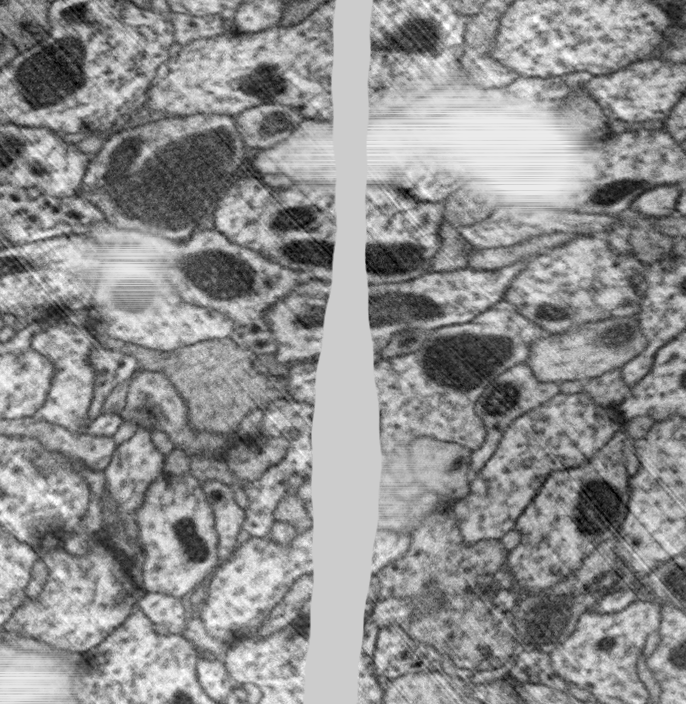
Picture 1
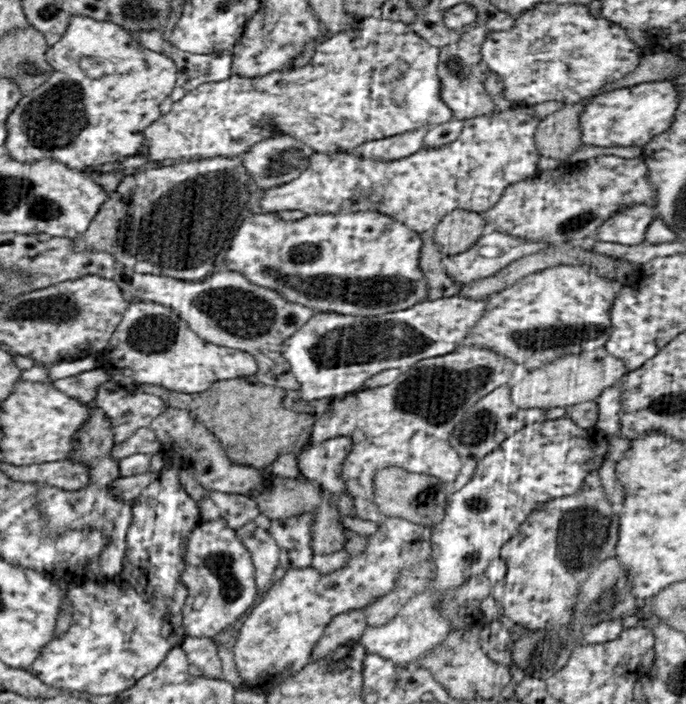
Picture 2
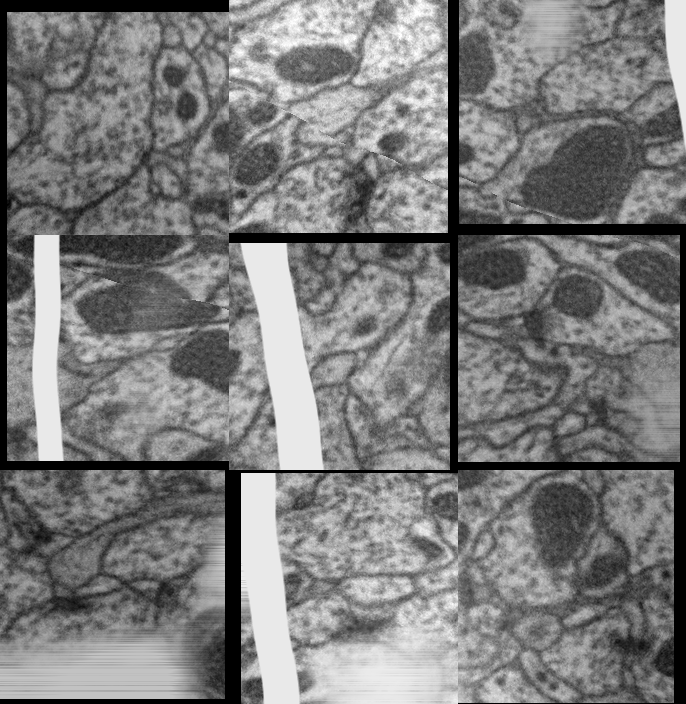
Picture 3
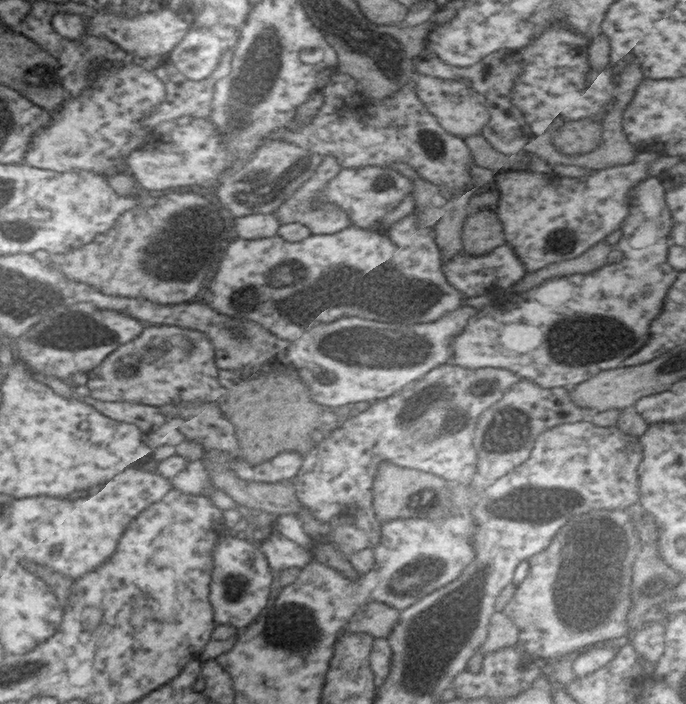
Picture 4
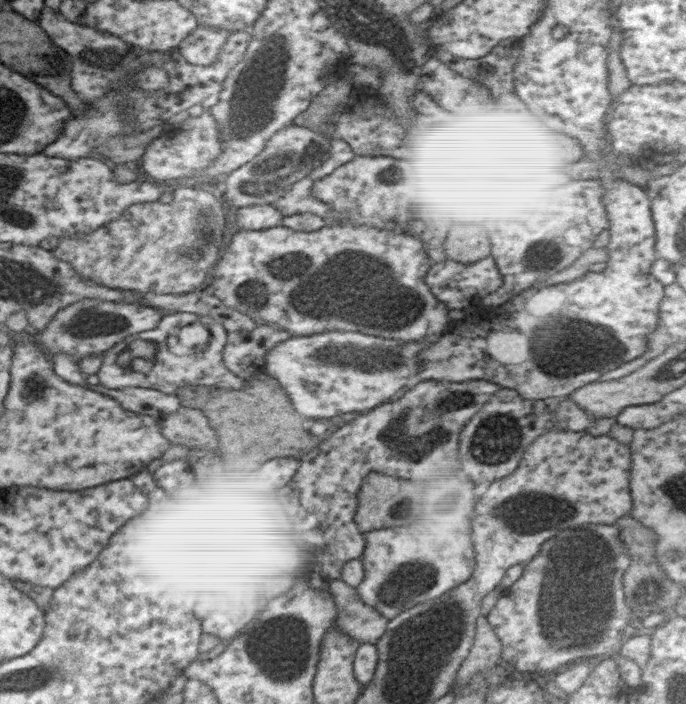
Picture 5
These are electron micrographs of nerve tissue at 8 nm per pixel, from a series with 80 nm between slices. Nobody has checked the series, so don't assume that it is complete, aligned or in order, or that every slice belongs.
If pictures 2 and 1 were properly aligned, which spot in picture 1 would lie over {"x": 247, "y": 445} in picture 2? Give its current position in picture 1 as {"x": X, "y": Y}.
{"x": 216, "y": 407}

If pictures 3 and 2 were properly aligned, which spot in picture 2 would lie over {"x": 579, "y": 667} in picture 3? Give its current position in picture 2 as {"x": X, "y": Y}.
{"x": 586, "y": 691}

